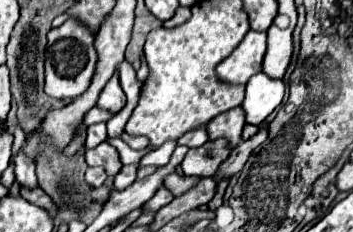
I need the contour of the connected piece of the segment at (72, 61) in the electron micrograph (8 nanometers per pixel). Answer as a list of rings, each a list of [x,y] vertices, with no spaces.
[[[70,17],[64,25],[52,29],[48,33],[48,49],[46,49],[46,85],[44,91],[46,95],[54,99],[76,99],[80,97],[94,75],[96,69],[96,49],[94,49],[94,37],[96,33],[90,31],[88,25],[82,21]]]

